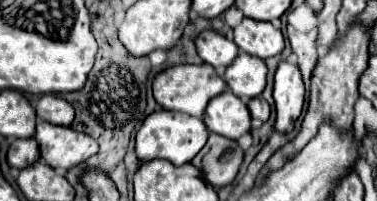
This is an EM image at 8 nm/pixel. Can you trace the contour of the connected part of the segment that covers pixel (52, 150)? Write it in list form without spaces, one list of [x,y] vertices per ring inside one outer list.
[[[47,121],[37,123],[35,139],[43,161],[53,169],[67,171],[97,153],[97,143],[85,133],[77,133],[71,127],[51,125]]]

